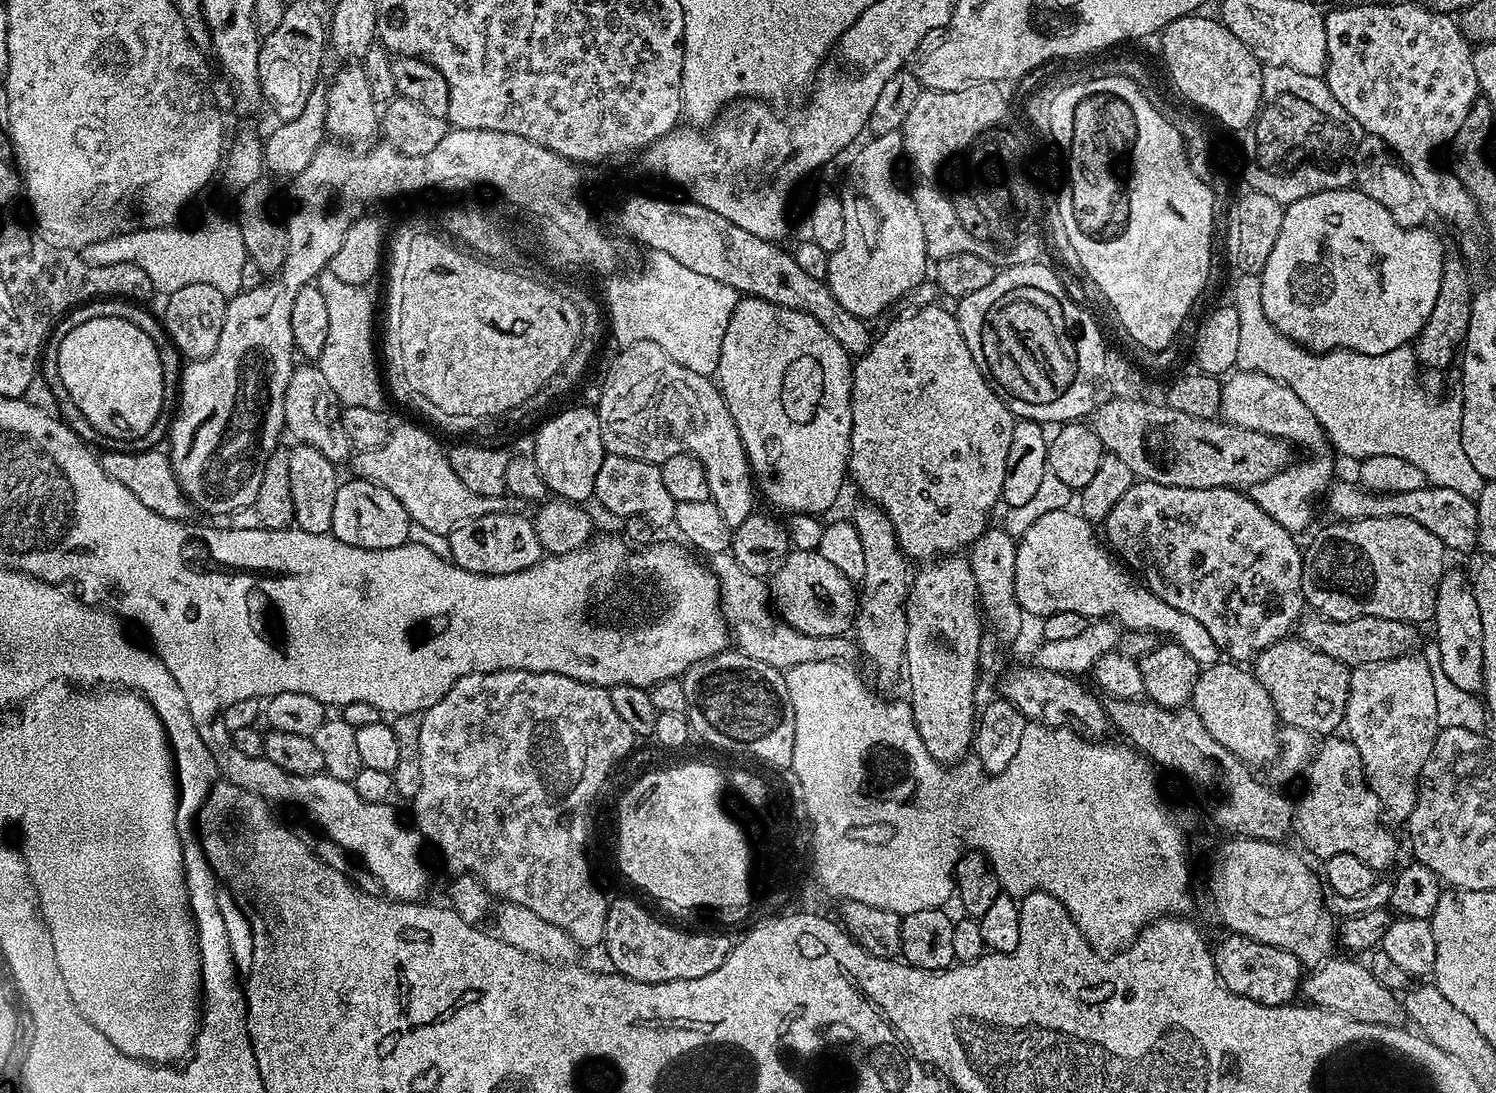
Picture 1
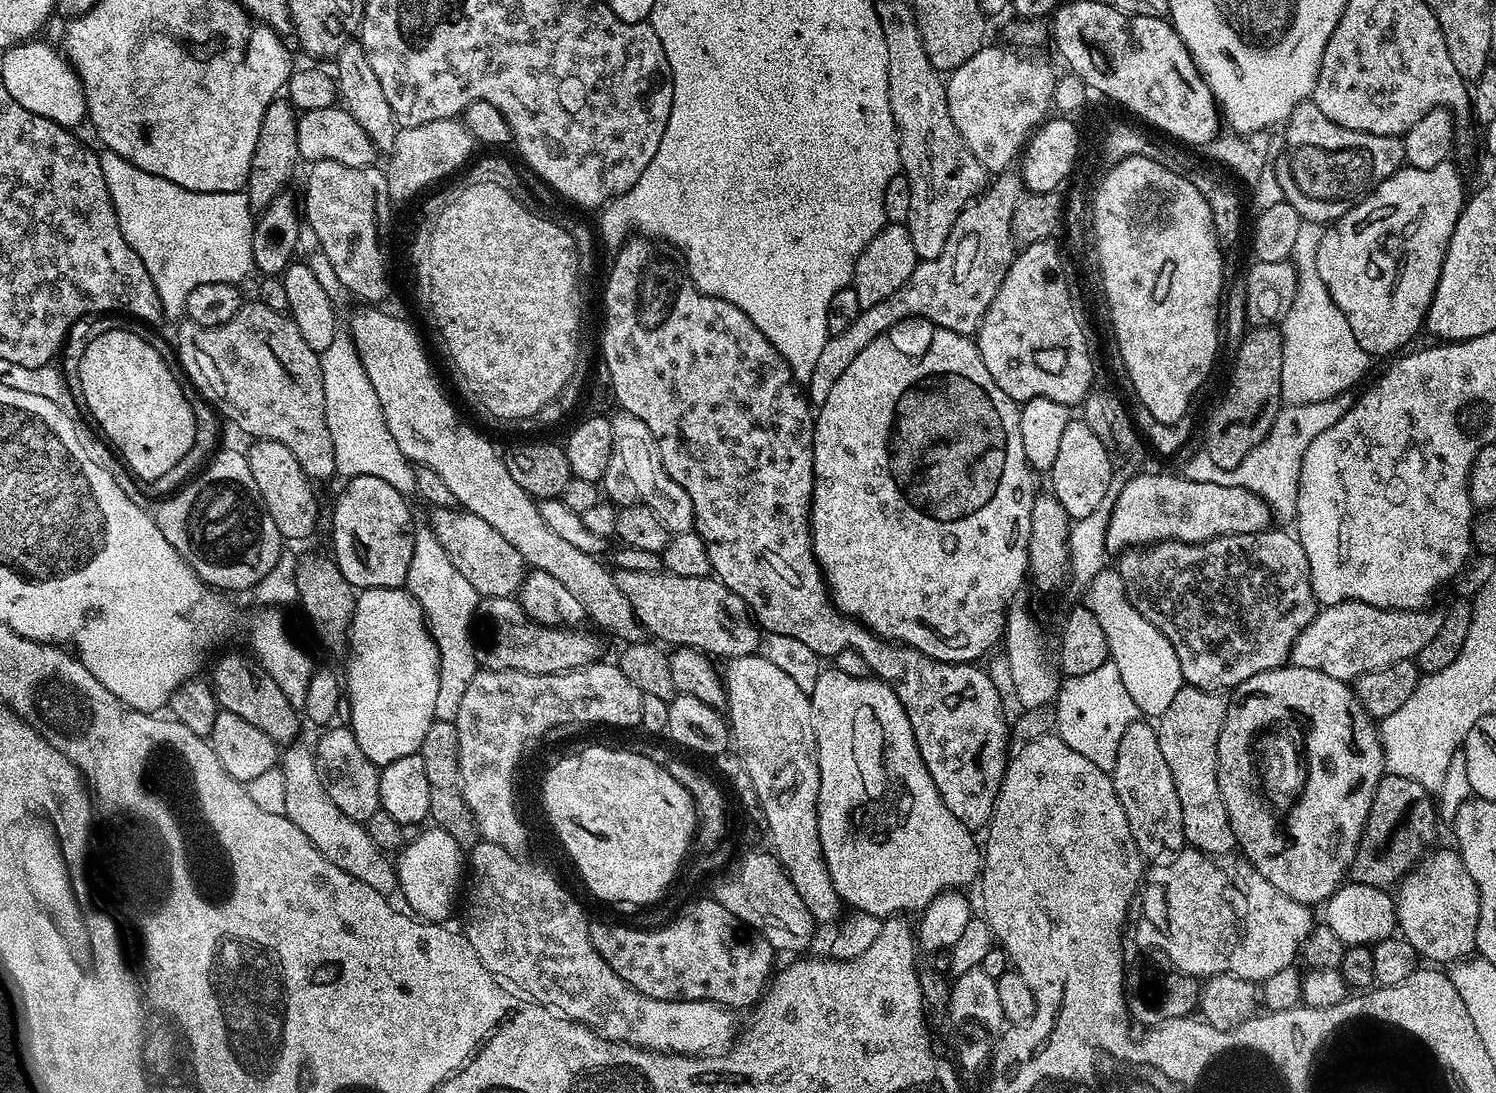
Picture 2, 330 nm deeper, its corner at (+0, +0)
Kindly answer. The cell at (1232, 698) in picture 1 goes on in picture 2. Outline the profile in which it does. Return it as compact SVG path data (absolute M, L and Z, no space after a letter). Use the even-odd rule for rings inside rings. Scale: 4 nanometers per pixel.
M1295 666L1271 668L1262 674L1254 674L1254 678L1246 678L1246 682L1231 689L1227 701L1228 713L1224 719L1224 729L1218 738L1218 794L1222 794L1222 802L1226 806L1230 830L1234 830L1236 848L1244 851L1243 859L1255 866L1258 874L1262 874L1262 878L1266 878L1270 886L1282 890L1282 894L1309 906L1323 905L1351 873L1370 814L1370 806L1378 790L1378 782L1386 775L1377 721L1365 710L1355 691L1345 681L1330 678L1330 674L1322 674L1322 670ZM1291 712L1304 719L1308 777L1304 789L1300 791L1300 797L1290 809L1292 824L1283 828L1276 821L1277 813L1264 799L1258 783L1254 741L1258 734L1283 721L1280 719Z

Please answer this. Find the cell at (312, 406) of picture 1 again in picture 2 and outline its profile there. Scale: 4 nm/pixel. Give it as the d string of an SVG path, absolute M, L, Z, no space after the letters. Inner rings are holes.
M432 508L432 521L430 527L442 544L442 550L450 554L450 562L458 566L462 578L474 586L477 594L485 596L510 596L515 597L520 591L520 583L526 575L526 565L522 554L490 526L490 522L482 522L478 514L457 510L456 508Z

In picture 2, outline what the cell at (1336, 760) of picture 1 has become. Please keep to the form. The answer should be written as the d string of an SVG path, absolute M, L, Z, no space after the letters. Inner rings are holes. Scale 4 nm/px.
M1451 847L1439 848L1429 851L1400 881L1394 899L1402 939L1414 946L1417 957L1425 956L1425 961L1436 966L1448 966L1473 955L1480 899L1478 886L1474 886L1474 878L1466 871L1460 853Z

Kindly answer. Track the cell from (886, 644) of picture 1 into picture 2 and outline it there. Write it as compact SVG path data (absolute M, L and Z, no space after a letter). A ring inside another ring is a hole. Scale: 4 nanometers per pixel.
M833 666L825 667L818 674L818 682L814 682L814 690L810 694L812 701L812 721L814 722L814 738L816 739L816 753L818 754L818 832L820 845L824 854L824 861L830 870L830 878L834 882L834 890L840 895L841 901L849 909L865 912L871 916L887 918L896 916L899 912L916 912L927 908L932 900L944 892L963 889L976 875L981 875L980 848L976 845L974 832L968 829L950 812L938 792L930 770L926 770L926 762L918 750L918 742L914 738L914 730L910 726L910 718L906 718L906 710L902 702L898 702L898 694L882 680L872 676L850 677Z

